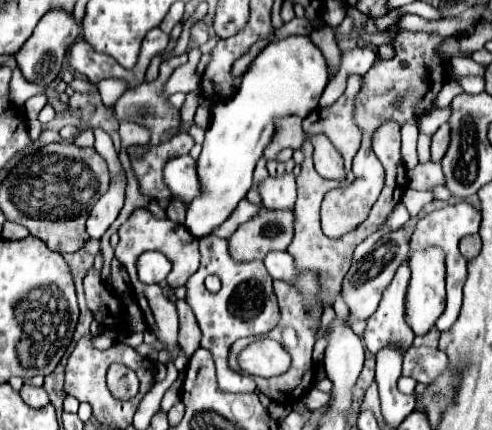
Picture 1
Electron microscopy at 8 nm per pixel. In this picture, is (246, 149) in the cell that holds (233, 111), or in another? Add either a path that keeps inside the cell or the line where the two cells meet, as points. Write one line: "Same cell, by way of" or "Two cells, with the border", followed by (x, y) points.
Same cell, by way of (240, 130)

